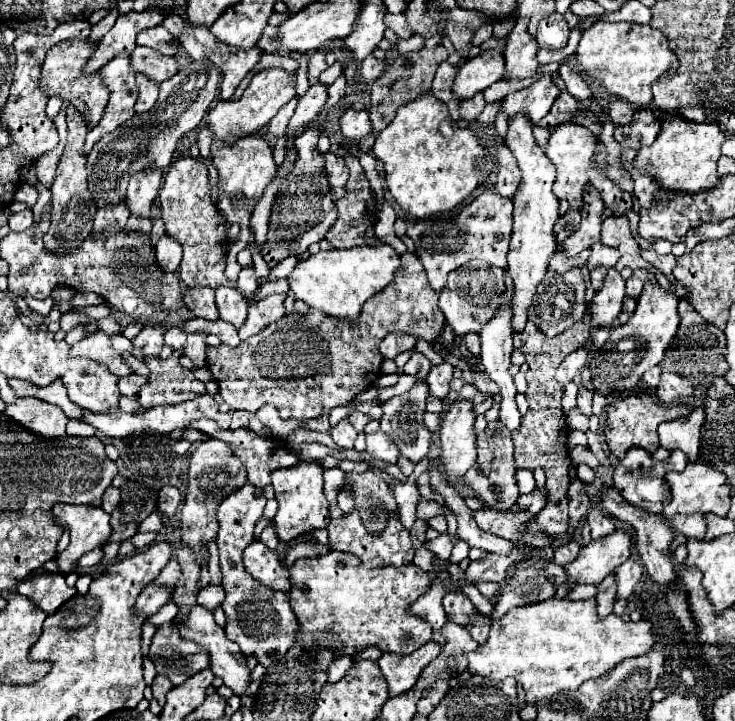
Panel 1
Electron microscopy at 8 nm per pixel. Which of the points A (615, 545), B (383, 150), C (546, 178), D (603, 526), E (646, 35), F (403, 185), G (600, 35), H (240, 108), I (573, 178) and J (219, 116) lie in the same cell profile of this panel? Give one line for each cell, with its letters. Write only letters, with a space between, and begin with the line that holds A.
A
B F
C
D
E G
H J
I

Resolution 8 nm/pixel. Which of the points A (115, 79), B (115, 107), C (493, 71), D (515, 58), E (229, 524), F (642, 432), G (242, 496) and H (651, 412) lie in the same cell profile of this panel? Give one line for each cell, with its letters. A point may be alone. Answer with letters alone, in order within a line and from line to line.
A B
C
D
E G
F H

